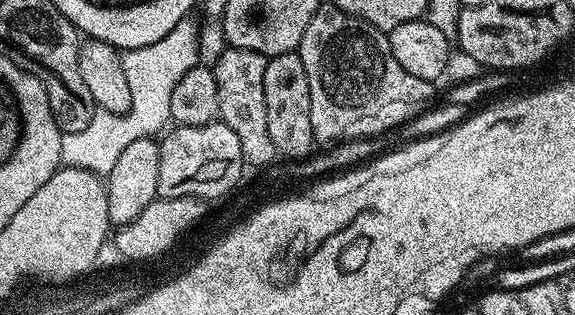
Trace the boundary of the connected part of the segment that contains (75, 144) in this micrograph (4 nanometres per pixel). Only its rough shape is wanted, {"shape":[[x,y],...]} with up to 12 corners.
{"shape":[[181,21],[124,50],[131,109],[64,134],[63,166],[105,176],[133,140],[166,131],[177,80],[200,61]]}

